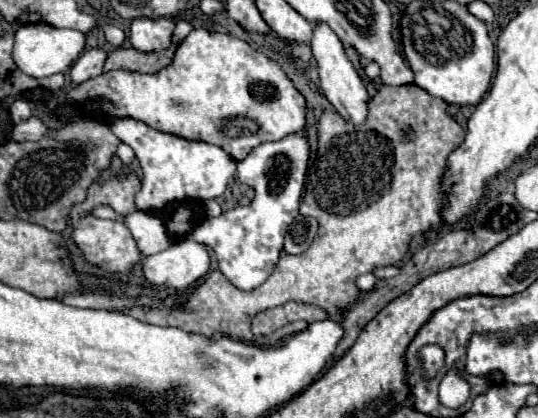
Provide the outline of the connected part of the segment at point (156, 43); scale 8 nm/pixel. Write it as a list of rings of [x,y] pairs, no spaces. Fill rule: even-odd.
[[[137,18],[131,24],[131,46],[143,54],[167,50],[171,46],[171,32],[175,22],[169,18]]]

